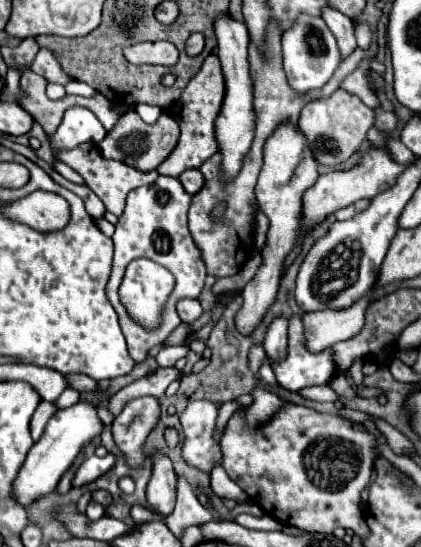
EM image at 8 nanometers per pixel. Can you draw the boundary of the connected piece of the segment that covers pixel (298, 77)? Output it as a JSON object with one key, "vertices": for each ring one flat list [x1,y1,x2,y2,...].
{"vertices":[[304,16,300,24,292,26,288,32,282,34,282,62,284,62,284,72,290,88,294,92,310,92,322,88,332,78,342,58,336,46,336,38,328,30,326,22,322,18]]}

